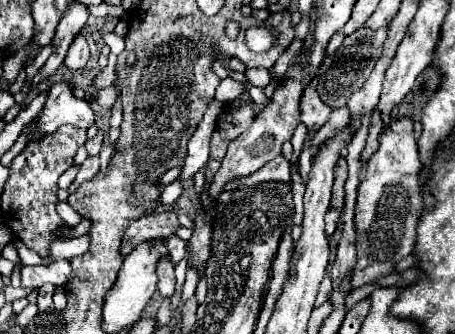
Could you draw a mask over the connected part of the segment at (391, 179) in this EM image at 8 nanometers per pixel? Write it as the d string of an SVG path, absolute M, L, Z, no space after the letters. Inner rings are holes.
M401 117L393 121L381 135L381 145L377 153L367 161L363 181L357 191L355 205L355 247L357 247L357 265L351 275L351 287L363 287L375 283L381 277L389 275L395 265L413 253L417 237L417 219L421 213L421 191L417 173L421 169L417 141L413 137L413 121Z

